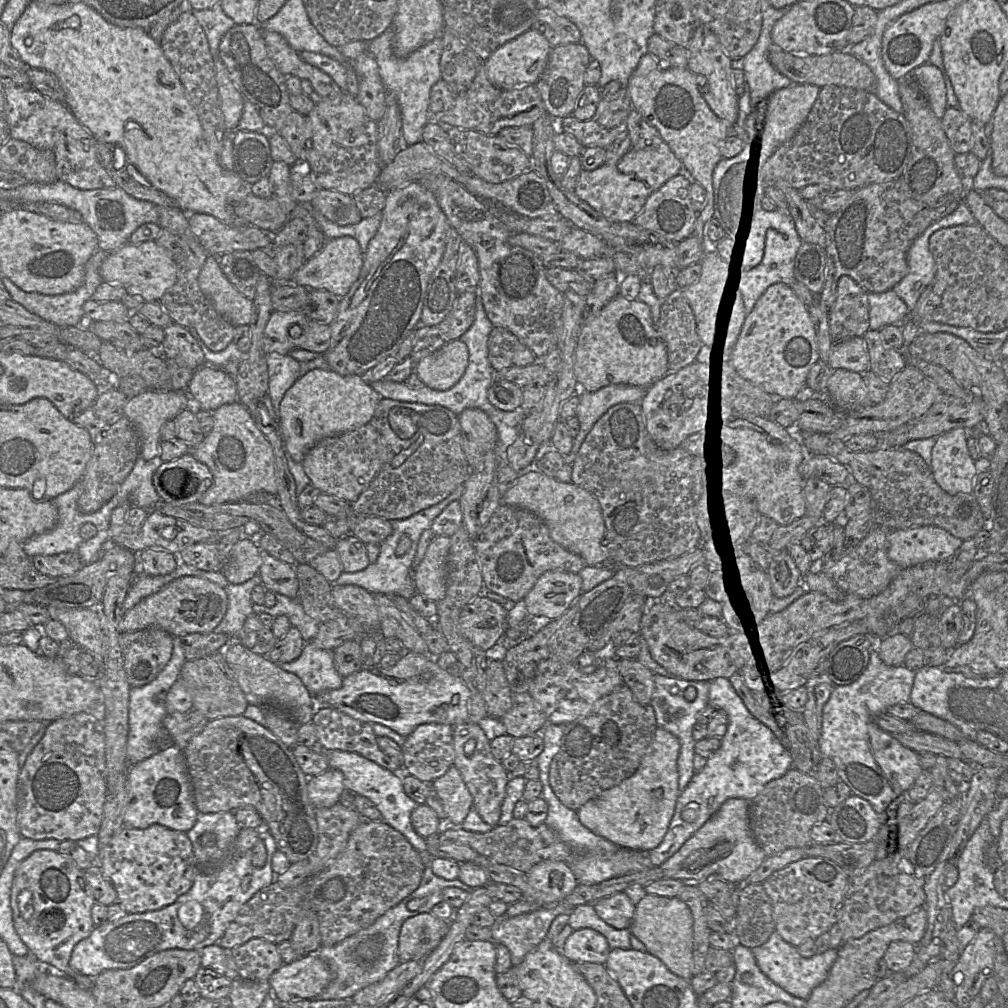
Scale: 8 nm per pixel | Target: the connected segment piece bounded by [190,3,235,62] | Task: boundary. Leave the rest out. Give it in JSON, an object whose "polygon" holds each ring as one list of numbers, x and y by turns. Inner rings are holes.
{"polygon":[[219,3,208,9,191,10,190,13,204,32,211,60,219,62,217,54,219,38,225,30,235,25,235,23,224,14]]}

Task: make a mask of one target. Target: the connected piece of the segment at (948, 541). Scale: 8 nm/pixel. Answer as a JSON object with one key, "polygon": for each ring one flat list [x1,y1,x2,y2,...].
{"polygon":[[943,528,892,529,887,534,888,558,901,568,925,562,948,562,964,541]]}

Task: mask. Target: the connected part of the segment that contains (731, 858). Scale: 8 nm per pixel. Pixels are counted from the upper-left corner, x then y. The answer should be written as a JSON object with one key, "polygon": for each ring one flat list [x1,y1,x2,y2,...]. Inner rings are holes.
{"polygon":[[729,798,681,848,667,861,658,866,664,878,681,880,685,883,700,883,711,875,717,875,730,884,737,884,750,876,767,858,767,854,754,838,750,826,751,801,743,798]]}

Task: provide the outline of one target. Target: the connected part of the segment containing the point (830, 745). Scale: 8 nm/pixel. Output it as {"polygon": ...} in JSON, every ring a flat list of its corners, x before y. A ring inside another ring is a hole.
{"polygon":[[873,649,867,669,861,677,850,685,836,685,823,709,822,733,819,748,823,757,830,758,836,765,838,775,850,788,853,795,867,800,879,815,888,805,903,793,909,791,923,772,920,754,903,746,892,734,881,729,875,718,887,713,890,706,910,701,915,671,902,666,890,666]]}

